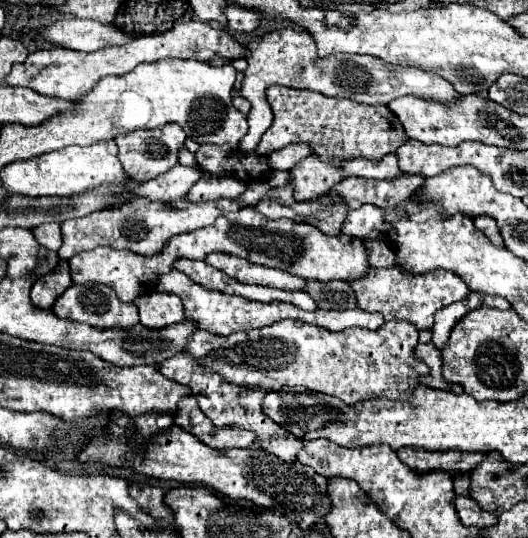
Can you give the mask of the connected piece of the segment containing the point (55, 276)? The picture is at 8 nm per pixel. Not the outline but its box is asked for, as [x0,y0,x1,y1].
[32,261,72,309]

